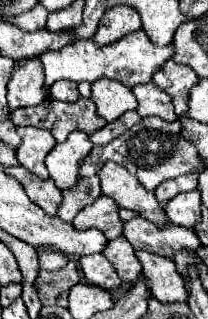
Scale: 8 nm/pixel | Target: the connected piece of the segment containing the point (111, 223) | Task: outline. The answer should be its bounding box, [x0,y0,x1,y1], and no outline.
[73,196,123,240]

